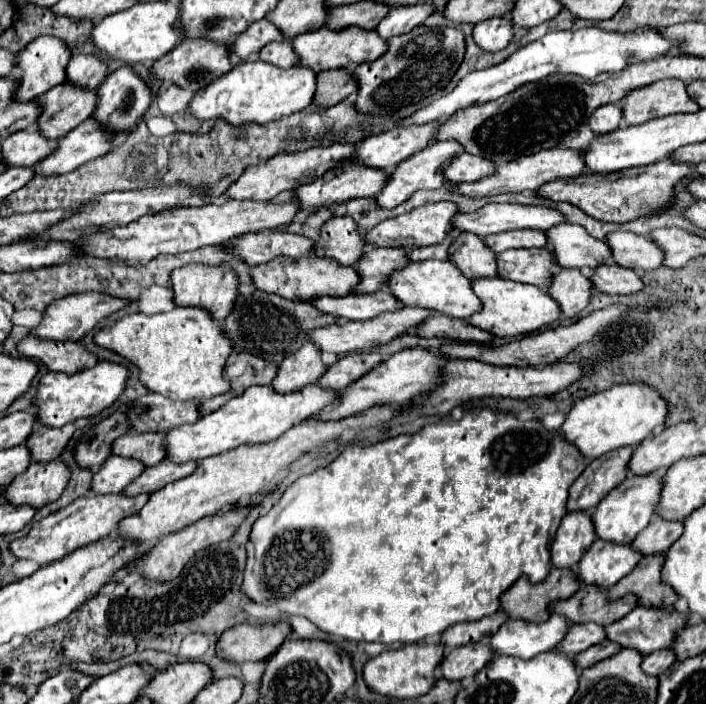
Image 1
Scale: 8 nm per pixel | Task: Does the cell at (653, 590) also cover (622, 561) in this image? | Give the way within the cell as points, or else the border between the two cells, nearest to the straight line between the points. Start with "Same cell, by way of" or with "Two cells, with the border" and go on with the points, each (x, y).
Two cells, with the border (606, 591), (615, 586), (621, 578), (625, 578), (642, 557)

